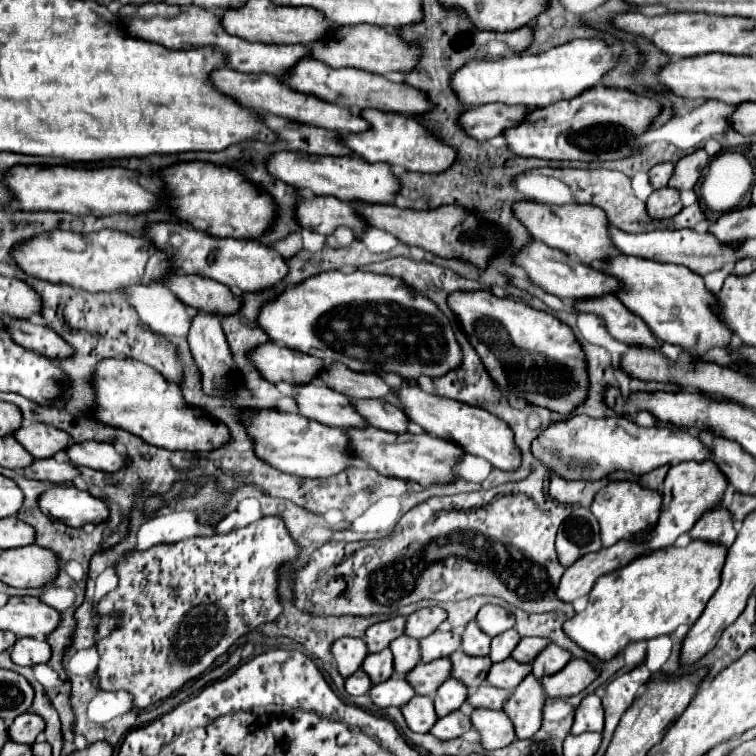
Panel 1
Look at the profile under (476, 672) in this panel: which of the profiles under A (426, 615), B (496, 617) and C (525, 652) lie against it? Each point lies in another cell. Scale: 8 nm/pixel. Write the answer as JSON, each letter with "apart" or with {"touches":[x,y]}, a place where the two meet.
{"A":"apart","B":"apart","C":"apart"}

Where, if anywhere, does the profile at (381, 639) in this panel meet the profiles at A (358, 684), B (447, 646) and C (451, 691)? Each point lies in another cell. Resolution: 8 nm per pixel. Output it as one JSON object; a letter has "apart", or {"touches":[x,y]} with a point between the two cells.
{"A":"apart","B":"apart","C":"apart"}

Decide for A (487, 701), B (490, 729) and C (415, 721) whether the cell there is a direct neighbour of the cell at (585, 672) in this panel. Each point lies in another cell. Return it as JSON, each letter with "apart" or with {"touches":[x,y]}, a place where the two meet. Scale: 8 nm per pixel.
{"A":"apart","B":"apart","C":"apart"}

